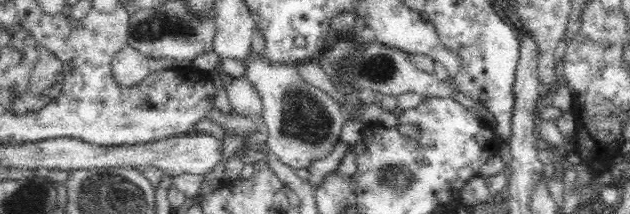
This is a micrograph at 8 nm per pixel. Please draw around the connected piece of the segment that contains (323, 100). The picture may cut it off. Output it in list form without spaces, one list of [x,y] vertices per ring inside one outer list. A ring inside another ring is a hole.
[[[251,51],[249,55],[245,55],[241,60],[245,65],[245,74],[243,78],[247,78],[247,82],[253,84],[253,88],[259,92],[263,104],[263,113],[261,117],[264,118],[268,129],[268,137],[266,141],[257,147],[248,146],[245,148],[241,157],[245,155],[246,151],[256,149],[257,151],[269,151],[275,155],[275,158],[281,160],[281,163],[293,169],[308,169],[309,165],[317,159],[323,159],[333,151],[337,143],[340,142],[340,133],[344,124],[343,112],[339,107],[339,102],[334,97],[330,96],[320,88],[305,82],[299,75],[295,65],[280,64],[271,62],[266,54],[258,54]]]

